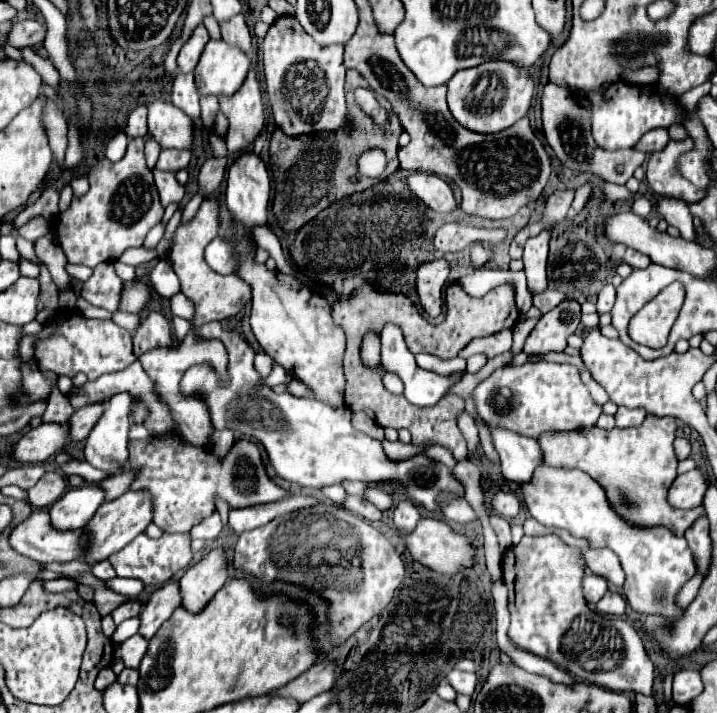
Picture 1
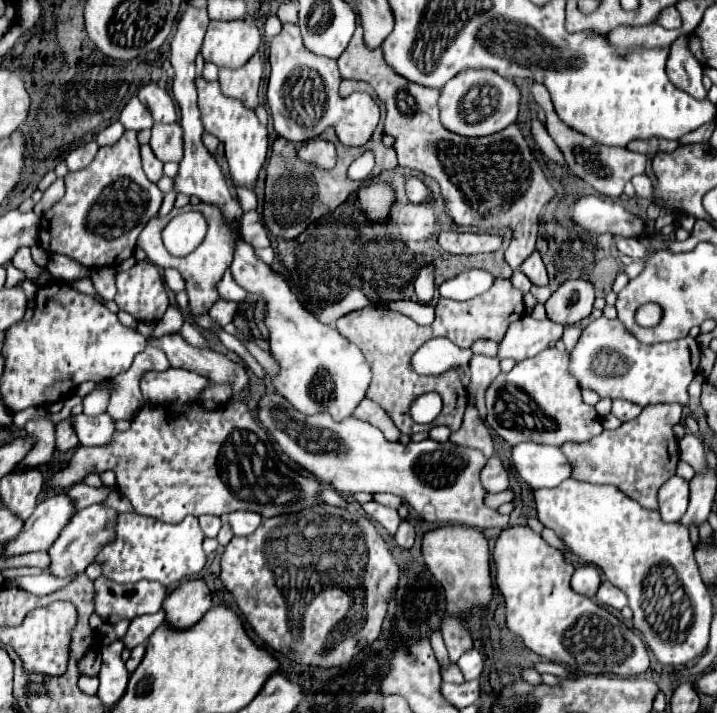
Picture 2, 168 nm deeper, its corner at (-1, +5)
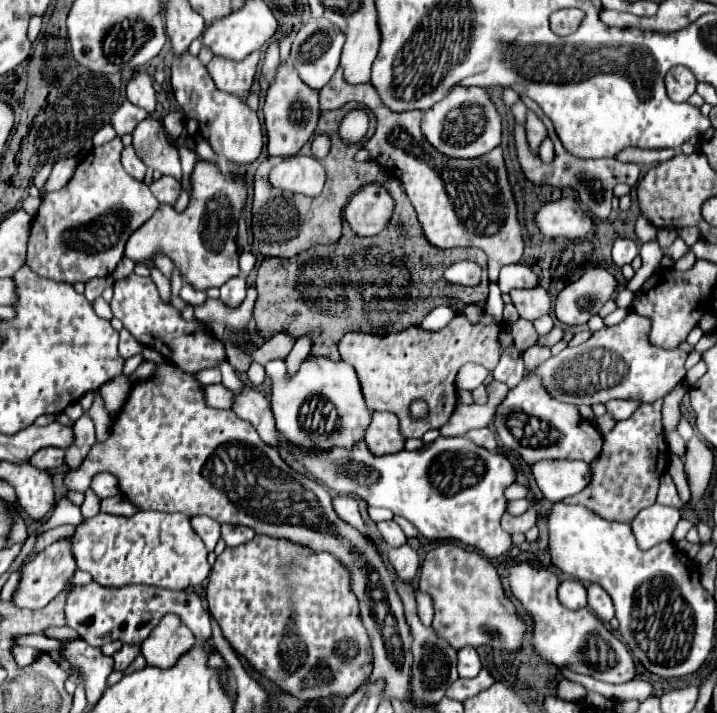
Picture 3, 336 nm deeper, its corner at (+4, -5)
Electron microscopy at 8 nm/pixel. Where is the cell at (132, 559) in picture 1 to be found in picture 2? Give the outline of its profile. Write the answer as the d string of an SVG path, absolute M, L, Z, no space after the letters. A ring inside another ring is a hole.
M121 512L117 514L115 540L97 554L95 562L101 566L103 576L117 584L155 580L171 586L203 570L203 566L207 564L207 554L201 546L203 538L205 534L195 516L187 516L179 524L165 524L137 512Z

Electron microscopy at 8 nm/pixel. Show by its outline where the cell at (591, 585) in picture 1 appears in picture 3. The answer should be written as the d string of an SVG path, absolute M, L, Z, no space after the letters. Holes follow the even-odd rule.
M564 580L558 588L558 600L570 610L580 610L586 606L586 586L580 580Z

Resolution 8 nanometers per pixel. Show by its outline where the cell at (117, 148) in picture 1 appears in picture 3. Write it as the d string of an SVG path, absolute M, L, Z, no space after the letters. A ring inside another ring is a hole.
M106 124L106 126L102 126L102 128L94 134L94 138L92 138L92 146L102 146L102 144L110 142L114 136L116 136L116 134L114 134L114 128L112 128L110 124Z

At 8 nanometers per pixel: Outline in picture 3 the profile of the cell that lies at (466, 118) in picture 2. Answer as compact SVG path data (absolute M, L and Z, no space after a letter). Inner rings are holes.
M454 86L444 100L424 112L422 132L428 142L446 156L476 158L502 142L502 116L486 88Z

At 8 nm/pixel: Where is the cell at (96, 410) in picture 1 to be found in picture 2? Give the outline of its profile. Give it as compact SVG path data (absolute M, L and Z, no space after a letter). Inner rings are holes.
M63 420L55 426L55 448L59 452L69 452L79 446L79 440L75 436L75 430L71 428L69 420Z

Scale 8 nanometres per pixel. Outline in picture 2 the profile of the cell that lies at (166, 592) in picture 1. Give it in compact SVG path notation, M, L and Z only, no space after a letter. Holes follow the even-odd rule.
M163 610L155 612L155 614L145 614L145 616L139 616L131 622L125 638L123 638L123 644L127 650L133 650L135 646L143 644L159 626L163 624Z

